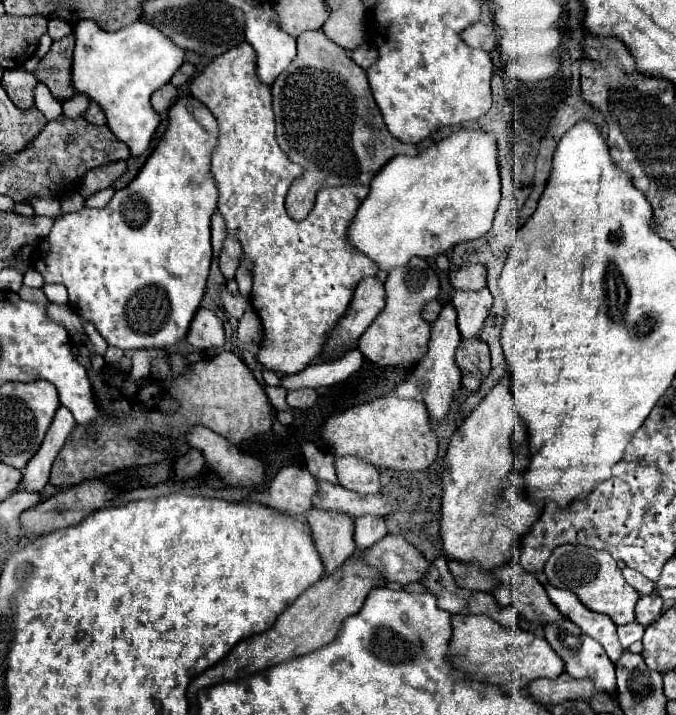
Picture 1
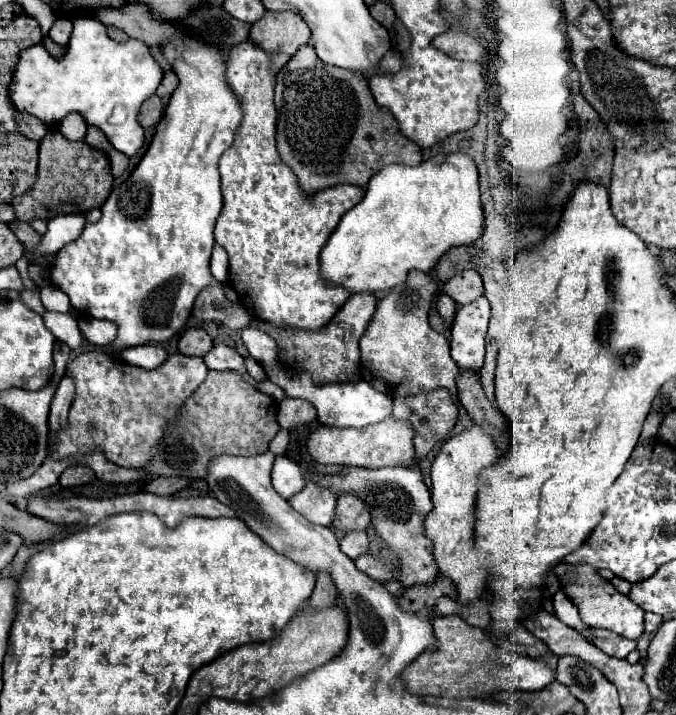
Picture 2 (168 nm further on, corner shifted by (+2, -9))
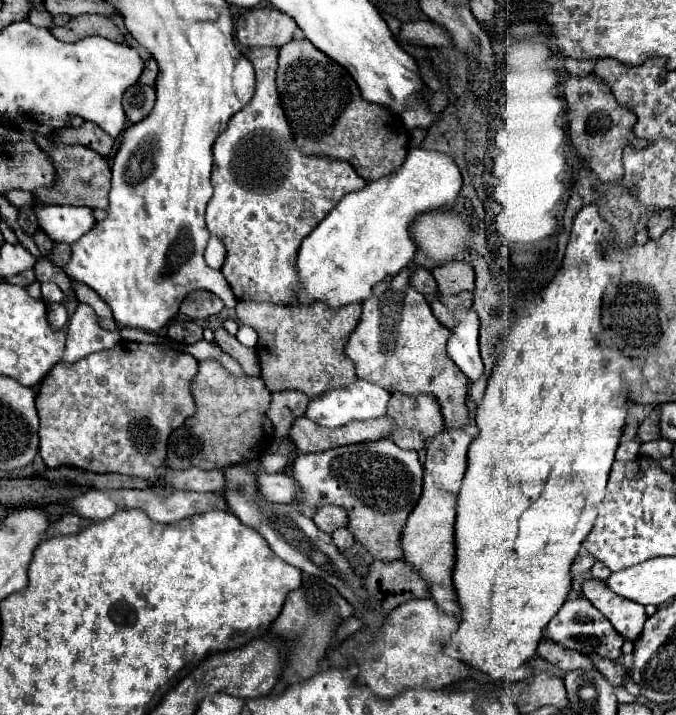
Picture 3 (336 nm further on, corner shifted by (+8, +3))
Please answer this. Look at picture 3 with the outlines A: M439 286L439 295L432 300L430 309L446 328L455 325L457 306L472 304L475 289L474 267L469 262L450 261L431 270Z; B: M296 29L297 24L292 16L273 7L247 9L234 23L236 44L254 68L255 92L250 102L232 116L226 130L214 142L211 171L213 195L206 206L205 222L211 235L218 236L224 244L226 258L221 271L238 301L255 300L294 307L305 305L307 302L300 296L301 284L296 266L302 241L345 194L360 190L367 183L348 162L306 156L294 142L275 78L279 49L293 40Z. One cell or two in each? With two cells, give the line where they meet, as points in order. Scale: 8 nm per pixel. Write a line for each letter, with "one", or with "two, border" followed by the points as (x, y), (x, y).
A: two, border (472, 293), (469, 290), (465, 290), (454, 294), (439, 295)
B: two, border (242, 49), (252, 46), (274, 46), (278, 49)

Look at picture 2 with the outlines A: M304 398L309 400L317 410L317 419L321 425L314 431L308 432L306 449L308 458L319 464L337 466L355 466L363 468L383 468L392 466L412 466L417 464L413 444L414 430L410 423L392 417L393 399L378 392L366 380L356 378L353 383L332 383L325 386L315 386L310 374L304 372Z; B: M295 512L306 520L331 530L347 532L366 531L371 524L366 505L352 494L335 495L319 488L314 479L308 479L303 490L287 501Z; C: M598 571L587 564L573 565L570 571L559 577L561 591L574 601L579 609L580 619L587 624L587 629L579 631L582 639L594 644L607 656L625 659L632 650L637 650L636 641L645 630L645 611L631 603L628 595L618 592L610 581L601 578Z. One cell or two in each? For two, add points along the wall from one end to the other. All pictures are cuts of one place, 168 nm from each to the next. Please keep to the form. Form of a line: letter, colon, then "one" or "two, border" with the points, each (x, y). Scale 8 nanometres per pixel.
A: two, border (390, 415), (378, 423), (362, 427), (340, 428), (325, 424), (321, 425)
B: two, border (337, 495), (334, 511), (331, 527)
C: two, border (587, 627), (610, 629), (619, 635), (635, 641)

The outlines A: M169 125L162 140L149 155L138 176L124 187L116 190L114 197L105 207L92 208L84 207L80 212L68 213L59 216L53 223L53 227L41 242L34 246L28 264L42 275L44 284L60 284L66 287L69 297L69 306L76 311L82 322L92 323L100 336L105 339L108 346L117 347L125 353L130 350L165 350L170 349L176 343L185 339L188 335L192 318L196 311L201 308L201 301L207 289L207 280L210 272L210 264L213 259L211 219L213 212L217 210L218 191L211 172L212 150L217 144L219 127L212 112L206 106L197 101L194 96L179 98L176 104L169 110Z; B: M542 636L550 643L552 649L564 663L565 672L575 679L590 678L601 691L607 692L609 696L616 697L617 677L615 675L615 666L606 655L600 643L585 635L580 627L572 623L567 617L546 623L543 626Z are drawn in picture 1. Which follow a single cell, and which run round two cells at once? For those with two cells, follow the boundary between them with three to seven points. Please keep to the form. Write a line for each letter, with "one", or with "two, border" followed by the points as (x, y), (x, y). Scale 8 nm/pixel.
A: one
B: one

